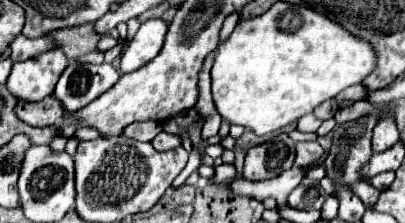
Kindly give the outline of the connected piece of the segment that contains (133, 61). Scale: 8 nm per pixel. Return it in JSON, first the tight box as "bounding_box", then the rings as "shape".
{"bounding_box":[122,18,168,74],"shape":[[[150,18],[146,20],[140,30],[136,32],[136,36],[130,40],[128,48],[122,54],[122,74],[126,72],[134,72],[138,68],[142,68],[144,64],[148,64],[150,60],[154,60],[158,56],[158,52],[162,50],[164,38],[168,32],[168,22],[164,22],[162,18]]]}

